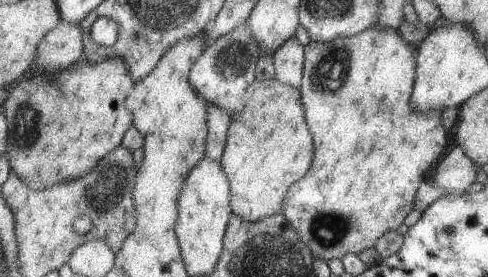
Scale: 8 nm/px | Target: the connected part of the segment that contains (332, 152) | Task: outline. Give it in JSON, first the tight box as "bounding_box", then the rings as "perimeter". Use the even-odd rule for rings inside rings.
{"bounding_box":[282,24,449,260],"perimeter":[[[377,24],[367,30],[353,35],[334,40],[333,43],[318,43],[310,41],[306,46],[306,61],[304,64],[304,79],[301,86],[302,101],[306,108],[306,119],[311,124],[311,134],[315,136],[315,160],[310,171],[296,183],[293,183],[287,191],[282,213],[290,220],[290,223],[299,231],[303,242],[309,245],[315,259],[342,260],[351,253],[360,255],[364,250],[373,248],[383,235],[399,230],[405,218],[413,212],[415,194],[419,190],[419,184],[425,181],[425,174],[431,172],[437,162],[445,156],[445,150],[449,146],[449,136],[441,122],[441,109],[418,112],[411,106],[411,97],[416,83],[416,56],[417,49],[411,48],[411,38],[402,31],[389,29]]]}

